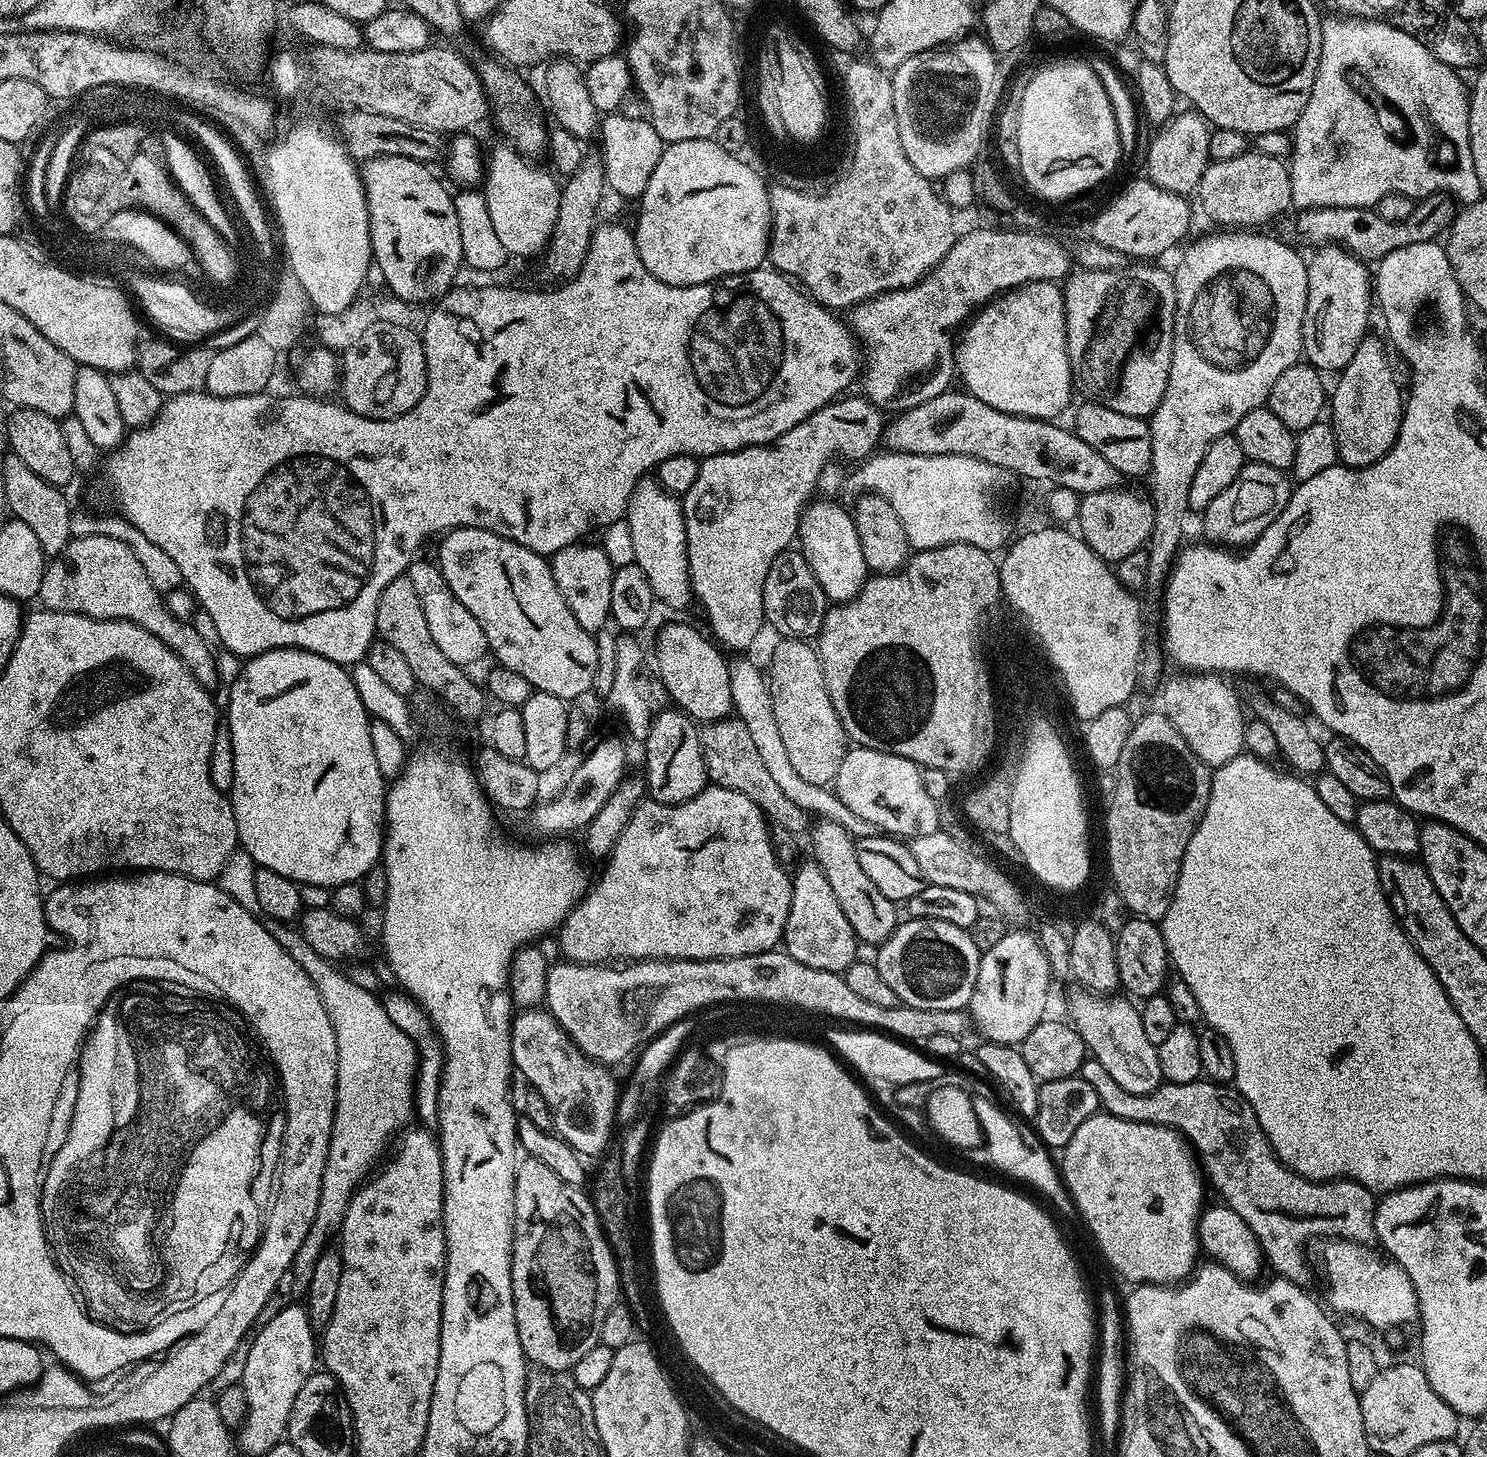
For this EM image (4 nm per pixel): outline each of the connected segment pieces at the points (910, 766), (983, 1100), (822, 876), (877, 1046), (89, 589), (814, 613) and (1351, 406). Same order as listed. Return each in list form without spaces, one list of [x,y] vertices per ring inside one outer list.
[[[859,746],[849,747],[842,758],[842,766],[838,766],[838,774],[834,781],[834,791],[838,799],[858,814],[858,817],[872,822],[881,833],[891,834],[897,838],[915,838],[922,834],[934,834],[941,831],[938,801],[926,794],[926,786],[922,786],[922,768],[910,758],[902,758],[898,754],[890,754],[873,748]]]
[[[975,1095],[972,1099],[973,1107],[977,1111],[983,1125],[984,1147],[973,1149],[970,1156],[978,1164],[988,1164],[1008,1175],[1026,1182],[1038,1189],[1047,1196],[1051,1204],[1062,1214],[1075,1213],[1075,1204],[1068,1188],[1064,1184],[1059,1167],[1051,1158],[1051,1151],[1041,1146],[1036,1146],[1034,1140],[1026,1134],[1026,1141],[1023,1141],[1018,1124],[1011,1121],[994,1103],[992,1098],[982,1095]]]
[[[815,862],[802,864],[795,869],[797,872],[791,873],[792,901],[784,927],[783,947],[788,955],[806,966],[814,966],[814,970],[842,974],[858,959],[856,935],[850,922],[846,922],[846,914],[842,914],[842,906],[838,906],[838,898],[834,898],[834,889],[826,882],[826,874]]]
[[[832,1026],[824,1036],[829,1047],[859,1076],[859,1079],[869,1088],[880,1086],[890,1088],[896,1082],[908,1082],[918,1078],[918,1074],[934,1074],[931,1057],[921,1051],[912,1049],[911,1045],[890,1037],[885,1033],[865,1028],[847,1028]]]
[[[78,536],[62,550],[60,556],[47,561],[42,574],[39,603],[50,612],[73,612],[99,620],[129,620],[154,634],[198,678],[205,688],[212,690],[218,684],[216,657],[213,648],[202,642],[202,634],[191,622],[179,620],[167,609],[165,597],[146,578],[142,562],[134,558],[134,550],[118,538],[105,536]]]
[[[789,550],[774,558],[774,566],[770,566],[770,574],[766,574],[762,602],[767,627],[772,627],[774,631],[780,632],[776,634],[789,640],[811,641],[819,637],[824,615],[830,607],[828,595],[814,578],[814,570],[810,570],[799,550]]]
[[[1365,334],[1358,342],[1354,358],[1350,358],[1350,362],[1335,377],[1336,385],[1333,388],[1331,385],[1330,388],[1330,423],[1336,439],[1336,454],[1339,463],[1346,468],[1365,468],[1385,456],[1398,438],[1400,420],[1404,416],[1405,397],[1402,395],[1402,388],[1400,392],[1400,384],[1396,381],[1395,374],[1392,373],[1392,364],[1384,353],[1385,341],[1372,335]]]

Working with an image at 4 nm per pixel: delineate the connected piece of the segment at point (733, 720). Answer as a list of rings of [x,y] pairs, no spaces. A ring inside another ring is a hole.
[[[736,716],[722,720],[709,721],[700,734],[700,744],[703,747],[704,764],[712,784],[720,785],[726,789],[737,790],[755,802],[761,812],[772,824],[790,828],[803,828],[807,833],[810,828],[810,813],[796,806],[794,802],[782,794],[781,787],[774,782],[765,767],[755,747],[746,725]]]

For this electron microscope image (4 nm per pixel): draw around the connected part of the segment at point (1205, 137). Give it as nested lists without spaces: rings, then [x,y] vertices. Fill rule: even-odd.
[[[1195,110],[1177,111],[1172,119],[1155,129],[1156,137],[1148,144],[1147,179],[1162,190],[1192,194],[1199,189],[1202,174],[1210,163],[1210,125]]]

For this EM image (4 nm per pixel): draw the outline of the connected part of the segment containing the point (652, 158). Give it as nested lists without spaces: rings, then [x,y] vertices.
[[[617,110],[599,121],[598,139],[604,147],[602,163],[607,187],[635,201],[646,190],[646,182],[650,182],[650,174],[654,174],[654,166],[658,166],[658,158],[662,158],[666,145],[658,130],[654,130],[651,120],[639,120],[636,116],[623,116],[622,113]]]

